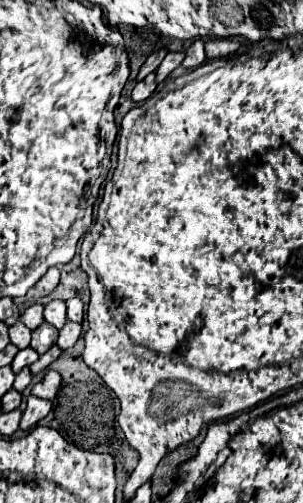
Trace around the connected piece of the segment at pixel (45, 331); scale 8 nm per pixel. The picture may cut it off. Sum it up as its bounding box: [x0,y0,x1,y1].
[31,323,57,353]

